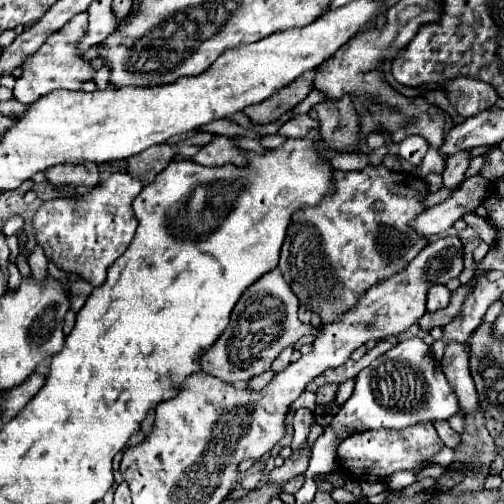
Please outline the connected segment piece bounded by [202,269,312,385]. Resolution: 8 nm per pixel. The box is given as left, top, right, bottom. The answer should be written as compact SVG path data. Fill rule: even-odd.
M280 269L262 275L254 285L250 285L250 289L242 293L232 311L230 325L226 327L222 337L202 355L202 371L230 385L246 383L256 375L270 371L272 361L286 347L296 343L302 335L310 335L312 331L312 327L300 323L296 311L298 299L282 279ZM266 331L272 331L272 335Z

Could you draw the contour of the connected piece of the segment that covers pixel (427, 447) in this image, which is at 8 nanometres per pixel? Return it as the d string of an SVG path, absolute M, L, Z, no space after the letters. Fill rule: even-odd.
M432 423L410 425L410 429L380 429L380 431L360 431L352 433L338 445L338 459L346 473L350 475L374 475L388 477L396 471L422 471L426 461L432 459L444 441L438 437Z

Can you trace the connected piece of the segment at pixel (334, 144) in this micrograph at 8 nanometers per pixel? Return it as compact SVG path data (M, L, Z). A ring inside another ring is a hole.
M350 95L340 97L338 101L322 101L316 103L308 115L318 119L320 135L326 139L330 149L352 151L358 141L358 117L352 105Z

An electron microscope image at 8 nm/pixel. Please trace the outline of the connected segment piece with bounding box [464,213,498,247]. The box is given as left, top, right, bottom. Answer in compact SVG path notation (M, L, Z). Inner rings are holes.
M466 215L464 217L464 221L472 227L472 229L476 229L476 233L490 245L490 247L494 247L496 245L496 239L498 239L498 229L490 223L490 219L488 217L480 217L480 215Z

